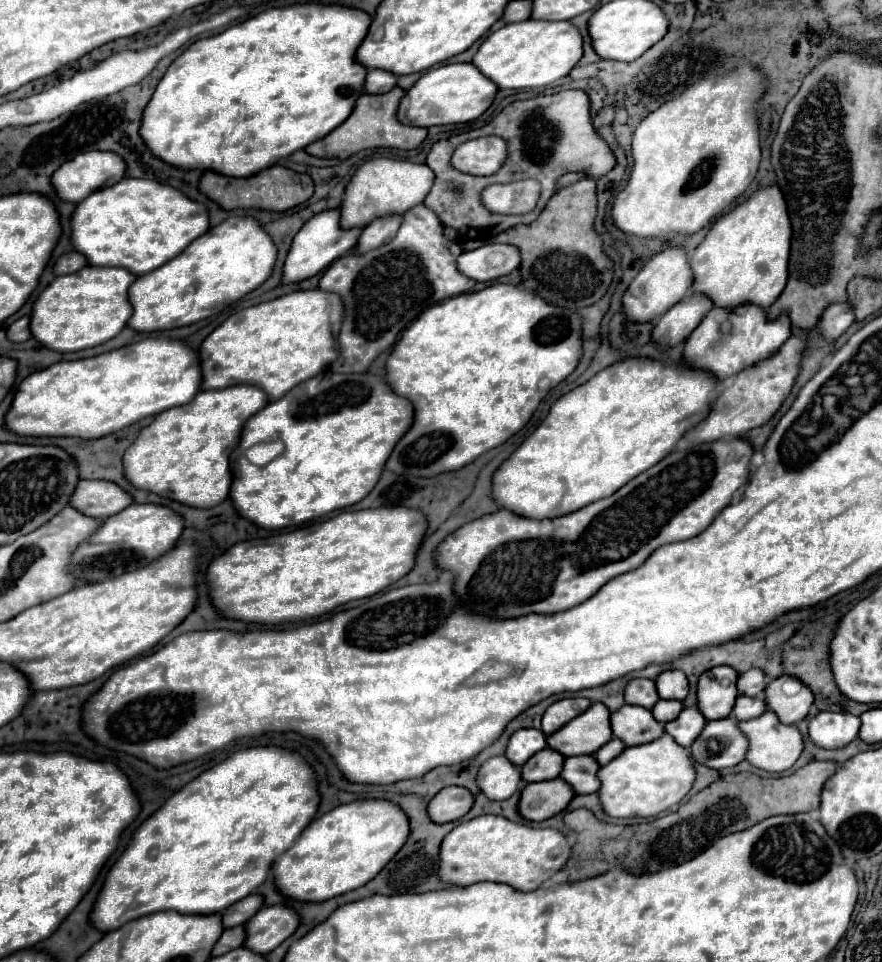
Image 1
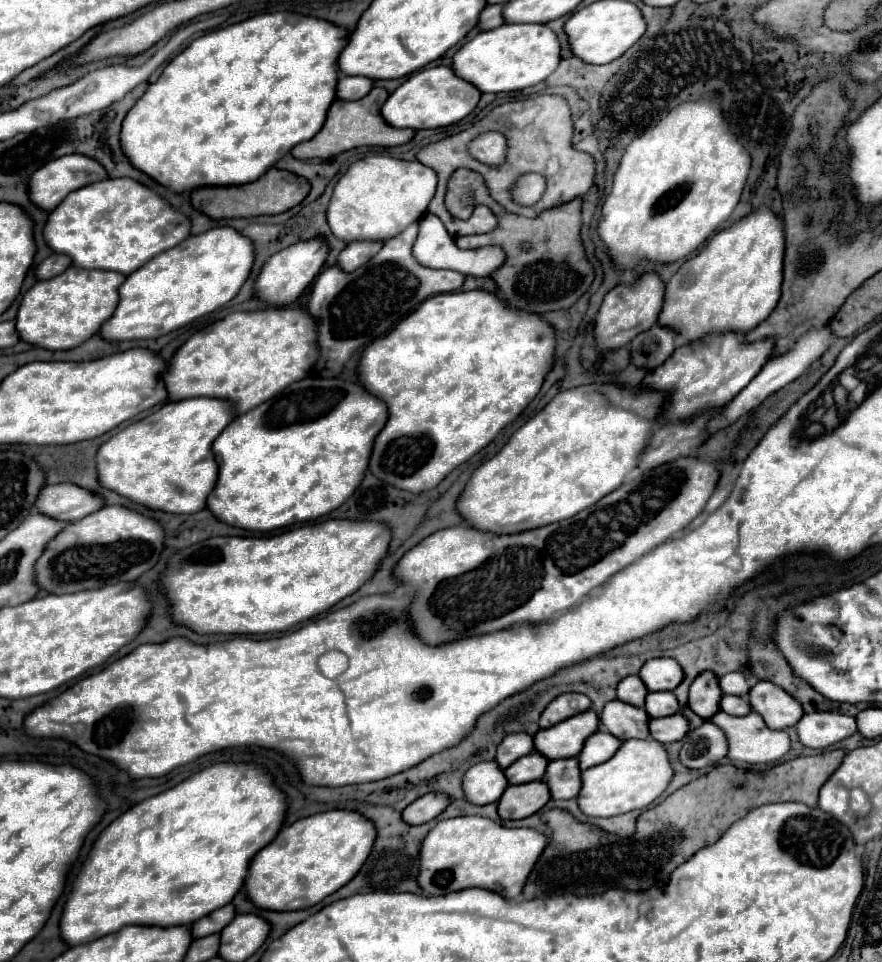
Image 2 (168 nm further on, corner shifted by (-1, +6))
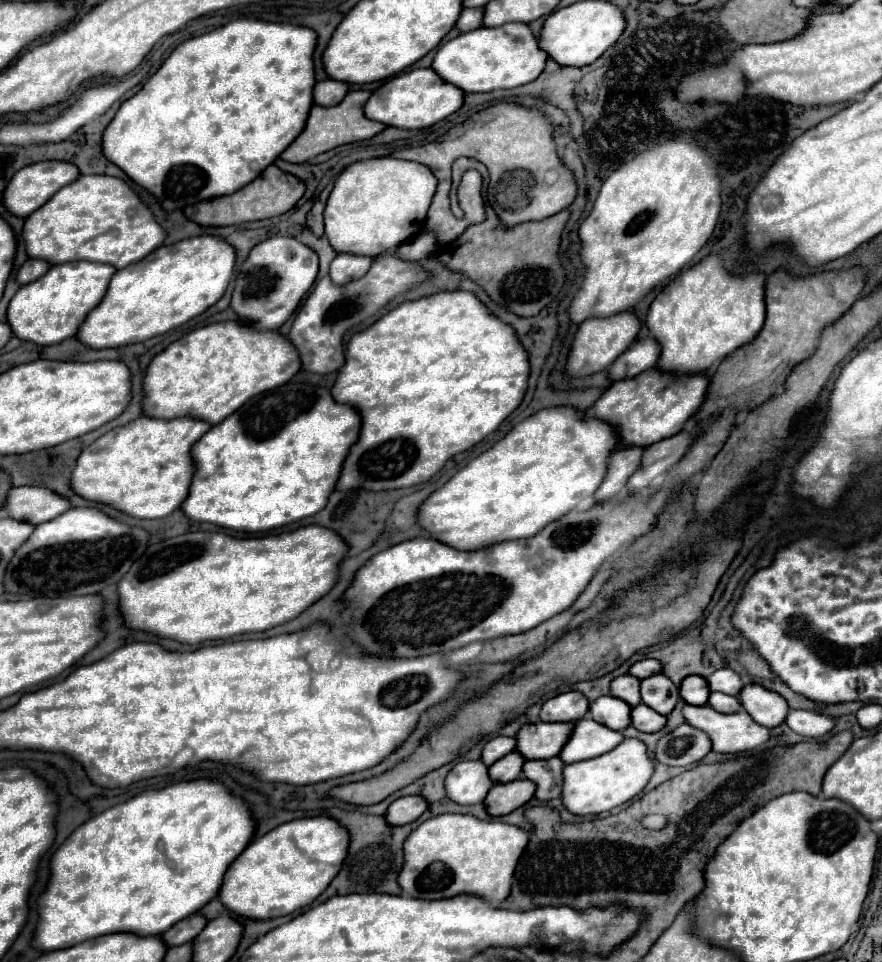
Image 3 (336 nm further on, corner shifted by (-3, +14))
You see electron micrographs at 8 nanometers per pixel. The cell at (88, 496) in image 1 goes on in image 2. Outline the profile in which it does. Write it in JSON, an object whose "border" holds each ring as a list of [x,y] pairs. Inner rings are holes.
{"border":[[[74,484],[46,486],[40,490],[34,502],[34,508],[40,514],[50,516],[54,520],[62,520],[62,522],[76,522],[102,506],[104,504],[98,496]]]}

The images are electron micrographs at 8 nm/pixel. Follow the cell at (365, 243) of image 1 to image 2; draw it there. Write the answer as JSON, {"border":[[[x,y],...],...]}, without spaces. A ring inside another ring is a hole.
{"border":[[[354,242],[348,244],[340,256],[336,266],[344,272],[354,272],[358,268],[362,268],[364,264],[368,264],[368,260],[382,248],[382,244],[370,244],[370,242]]]}

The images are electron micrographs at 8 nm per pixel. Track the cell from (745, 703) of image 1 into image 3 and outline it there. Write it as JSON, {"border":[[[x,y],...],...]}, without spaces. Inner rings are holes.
{"border":[[[712,692],[708,704],[714,710],[724,712],[724,714],[732,714],[732,712],[738,712],[742,708],[742,704],[740,704],[740,700],[736,696],[728,696],[728,694],[722,694],[722,692]]]}

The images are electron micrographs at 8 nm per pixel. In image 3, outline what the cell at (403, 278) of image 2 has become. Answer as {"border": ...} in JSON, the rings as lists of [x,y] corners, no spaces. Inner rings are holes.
{"border":[[[398,246],[376,256],[370,270],[360,280],[352,280],[348,284],[338,286],[330,282],[330,276],[324,276],[322,280],[316,282],[314,290],[310,292],[300,312],[296,314],[292,330],[288,334],[288,338],[300,352],[304,370],[316,372],[316,374],[330,374],[340,370],[344,364],[344,354],[340,344],[342,336],[350,328],[362,324],[366,318],[378,316],[380,310],[384,310],[384,306],[392,302],[396,296],[406,294],[432,278],[432,272],[424,270],[418,262],[402,260],[396,250]]]}

